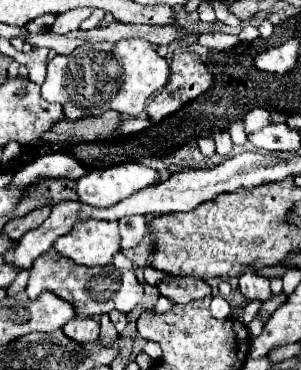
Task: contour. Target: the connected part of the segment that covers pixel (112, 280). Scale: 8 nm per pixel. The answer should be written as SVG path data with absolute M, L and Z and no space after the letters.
M48 250L34 260L26 294L34 300L42 290L52 290L60 298L68 300L78 316L98 316L110 310L130 312L142 298L142 286L134 276L132 262L122 252L118 252L112 258L112 264L104 268L88 268L74 264L72 260L60 256L56 250Z

